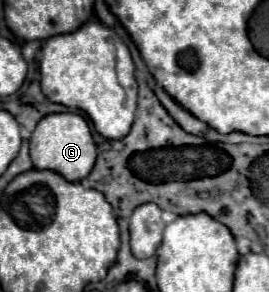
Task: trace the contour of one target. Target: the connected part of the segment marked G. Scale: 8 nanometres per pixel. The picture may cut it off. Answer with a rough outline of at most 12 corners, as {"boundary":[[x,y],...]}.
{"boundary":[[78,113],[46,115],[32,133],[34,169],[88,177],[96,145]]}

